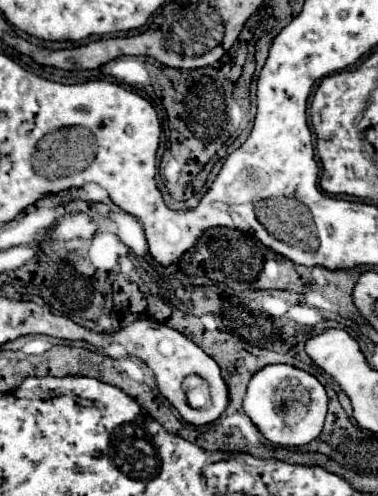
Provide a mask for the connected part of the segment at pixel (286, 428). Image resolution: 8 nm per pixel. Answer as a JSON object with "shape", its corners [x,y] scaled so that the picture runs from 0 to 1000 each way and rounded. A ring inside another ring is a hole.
{"shape":[[[704,736],[661,764],[656,792],[646,800],[646,833],[667,845],[683,869],[714,893],[730,897],[810,897],[831,889],[852,873],[862,825],[868,825],[868,796],[852,772],[831,756],[767,736]],[[783,784],[788,784],[788,853],[772,853],[767,821],[772,804],[783,800]]]}

